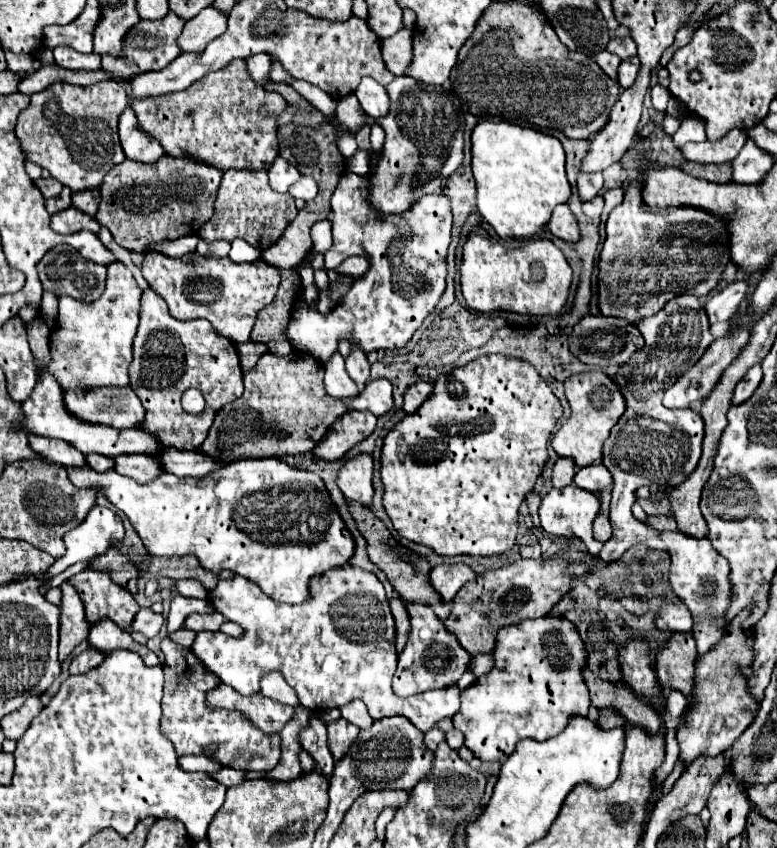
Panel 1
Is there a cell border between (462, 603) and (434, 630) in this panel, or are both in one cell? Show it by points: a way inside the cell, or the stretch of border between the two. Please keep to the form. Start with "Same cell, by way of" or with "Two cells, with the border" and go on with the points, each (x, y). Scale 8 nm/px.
Two cells, with the border (444, 622), (446, 629), (450, 630), (450, 633), (454, 633), (454, 635), (457, 637), (458, 643), (460, 643), (460, 645), (471, 656)

